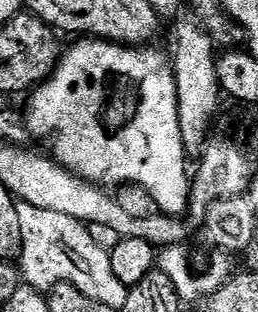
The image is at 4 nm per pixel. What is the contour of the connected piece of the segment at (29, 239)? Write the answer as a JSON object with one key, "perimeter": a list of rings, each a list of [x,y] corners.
{"perimeter":[[[18,207],[18,222],[22,234],[22,254],[18,261],[18,267],[23,283],[27,287],[39,289],[40,284],[47,285],[48,280],[48,248],[60,248],[56,256],[60,261],[56,268],[60,271],[61,281],[84,286],[88,276],[92,276],[99,266],[100,260],[96,255],[101,255],[102,249],[90,238],[88,225],[80,220],[70,218],[66,214],[54,214],[54,210],[42,210],[41,208]]]}

